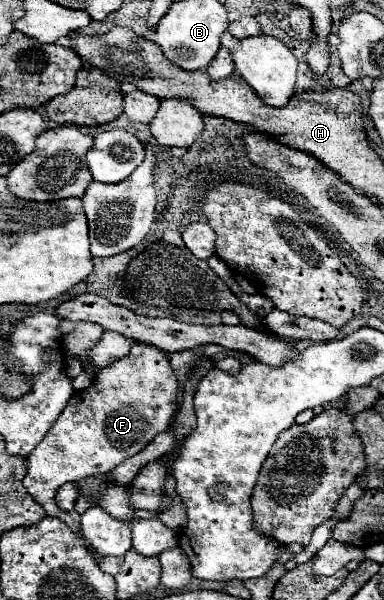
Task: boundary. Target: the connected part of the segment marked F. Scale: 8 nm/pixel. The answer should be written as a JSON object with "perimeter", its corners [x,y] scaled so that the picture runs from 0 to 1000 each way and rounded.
{"perimeter":[[[349,572],[328,595],[271,612],[240,632],[229,648],[188,658],[151,702],[73,758],[73,788],[57,802],[68,818],[130,862],[161,865],[219,902],[250,938],[260,938],[266,928],[219,898],[208,885],[208,858],[193,850],[161,852],[146,842],[146,815],[177,802],[198,805],[224,795],[281,788],[323,765],[365,755],[411,722],[438,715],[458,688],[458,652],[464,635],[438,605],[438,592],[401,575]]]}

